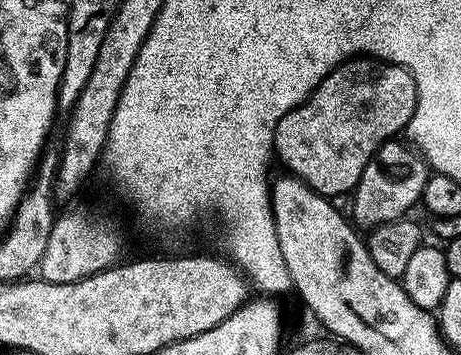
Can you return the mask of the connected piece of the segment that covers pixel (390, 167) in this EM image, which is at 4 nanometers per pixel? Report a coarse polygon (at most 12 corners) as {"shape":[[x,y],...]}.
{"shape":[[383,143],[349,209],[354,225],[398,222],[422,199],[427,163]]}

